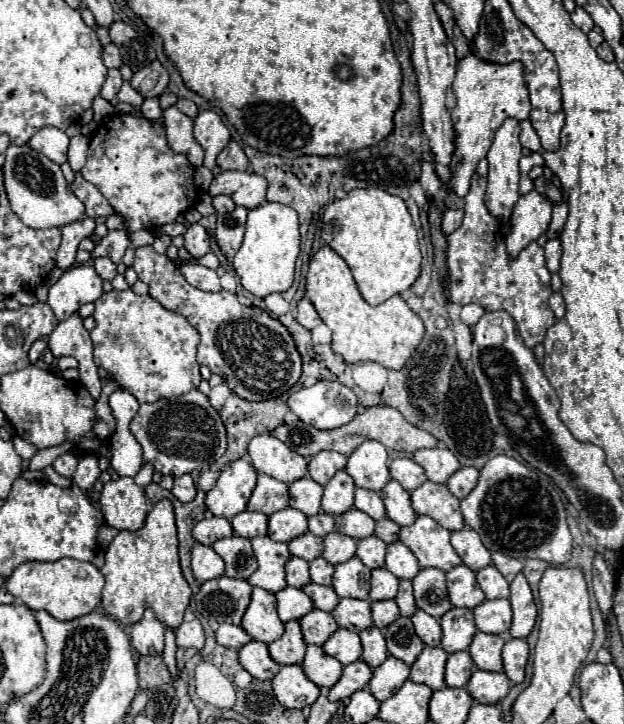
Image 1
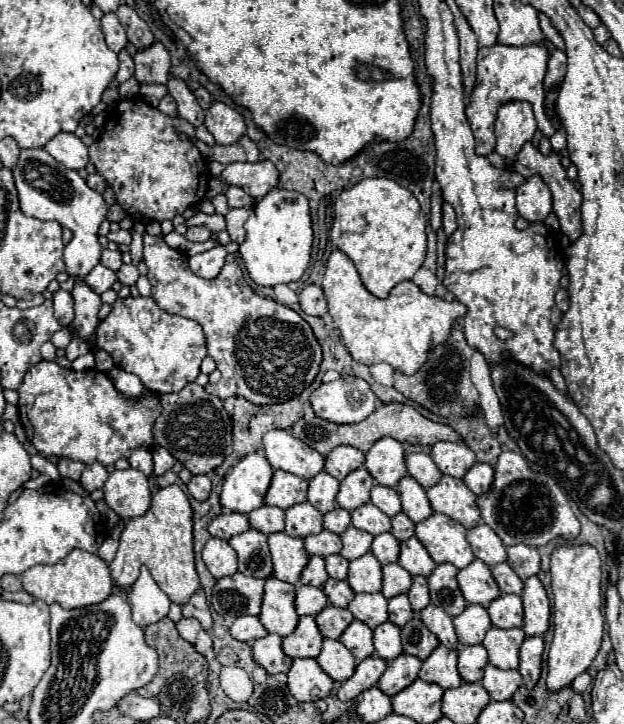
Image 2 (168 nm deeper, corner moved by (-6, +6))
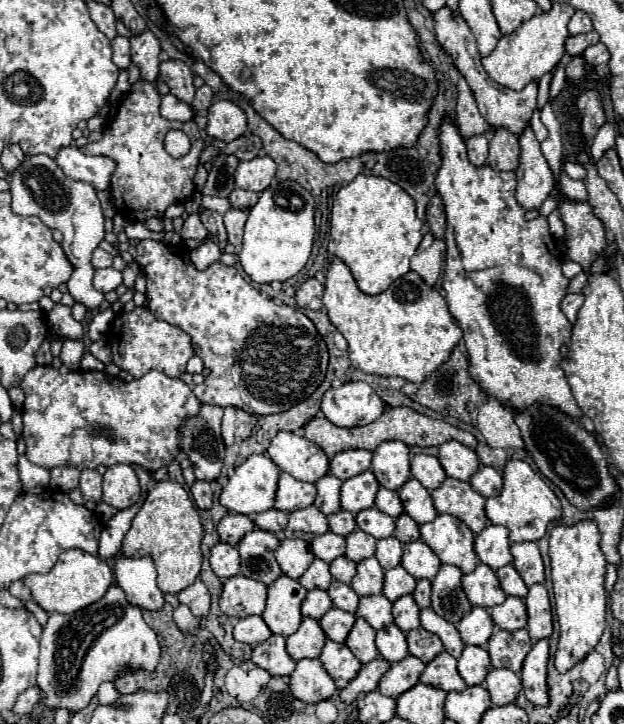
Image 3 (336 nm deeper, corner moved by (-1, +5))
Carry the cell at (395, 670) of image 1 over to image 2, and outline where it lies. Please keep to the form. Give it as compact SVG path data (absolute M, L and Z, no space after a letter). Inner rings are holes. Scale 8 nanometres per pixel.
M402 653L400 657L396 657L394 661L388 663L388 669L384 671L384 675L378 681L378 687L390 697L396 695L398 691L408 687L418 677L420 665L422 665L422 661L418 657Z

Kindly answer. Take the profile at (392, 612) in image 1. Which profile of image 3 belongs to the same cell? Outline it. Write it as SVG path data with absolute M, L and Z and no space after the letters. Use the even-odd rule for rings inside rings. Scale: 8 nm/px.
M401 596L399 600L393 602L393 618L395 624L403 630L403 632L411 632L415 628L421 626L419 622L419 606L415 604L413 596Z

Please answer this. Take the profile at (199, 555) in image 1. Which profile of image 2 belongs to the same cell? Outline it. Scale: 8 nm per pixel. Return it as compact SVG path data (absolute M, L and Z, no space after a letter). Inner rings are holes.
M208 539L202 549L202 559L208 571L220 579L226 575L234 575L236 569L236 551L224 539Z

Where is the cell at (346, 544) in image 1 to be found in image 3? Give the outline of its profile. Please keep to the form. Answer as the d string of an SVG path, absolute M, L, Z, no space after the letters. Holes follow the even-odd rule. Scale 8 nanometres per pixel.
M357 528L347 536L347 552L345 552L345 556L349 560L353 560L353 562L361 562L365 558L375 556L375 544L377 544L377 540L373 536L369 536L367 532Z

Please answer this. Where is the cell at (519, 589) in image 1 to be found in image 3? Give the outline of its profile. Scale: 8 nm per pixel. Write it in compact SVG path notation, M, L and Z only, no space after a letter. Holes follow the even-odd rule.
M533 584L529 588L525 604L527 604L527 614L529 614L527 630L531 638L535 642L549 638L553 634L553 616L551 616L551 602L549 602L549 594L545 586Z

